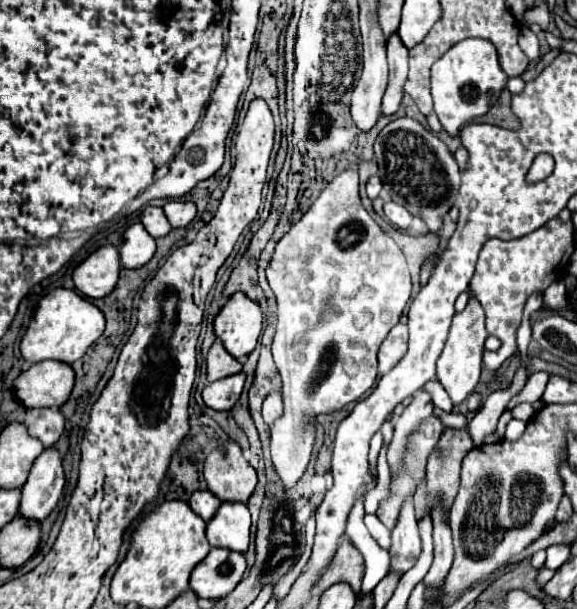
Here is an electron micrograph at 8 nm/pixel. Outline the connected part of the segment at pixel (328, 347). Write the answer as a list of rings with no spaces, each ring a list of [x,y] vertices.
[[[343,170],[335,176],[303,218],[277,242],[265,272],[277,300],[277,326],[271,352],[283,382],[283,416],[269,426],[269,446],[279,482],[283,490],[289,490],[305,474],[313,452],[317,422],[311,420],[359,400],[375,384],[377,350],[409,302],[411,278],[399,246],[363,208],[357,170]]]

